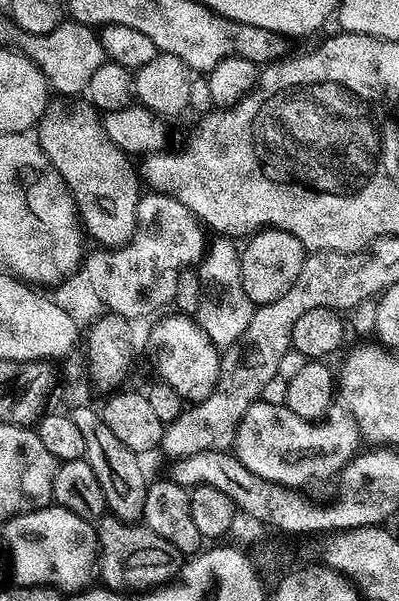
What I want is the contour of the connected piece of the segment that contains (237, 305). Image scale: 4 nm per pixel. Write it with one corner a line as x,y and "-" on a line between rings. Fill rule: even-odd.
219,239
215,247
212,246
210,253
198,266
199,285
203,288
203,302
199,305
197,320
200,327
209,330
211,341
216,347
230,347
238,341
242,335
245,323
253,319
256,306
245,295
245,287
241,279
241,263
239,262
241,253
236,242
231,239
-
212,252
212,253
211,253
-
211,317
223,317
223,329
219,325
211,326
-
240,320
240,321
239,321

